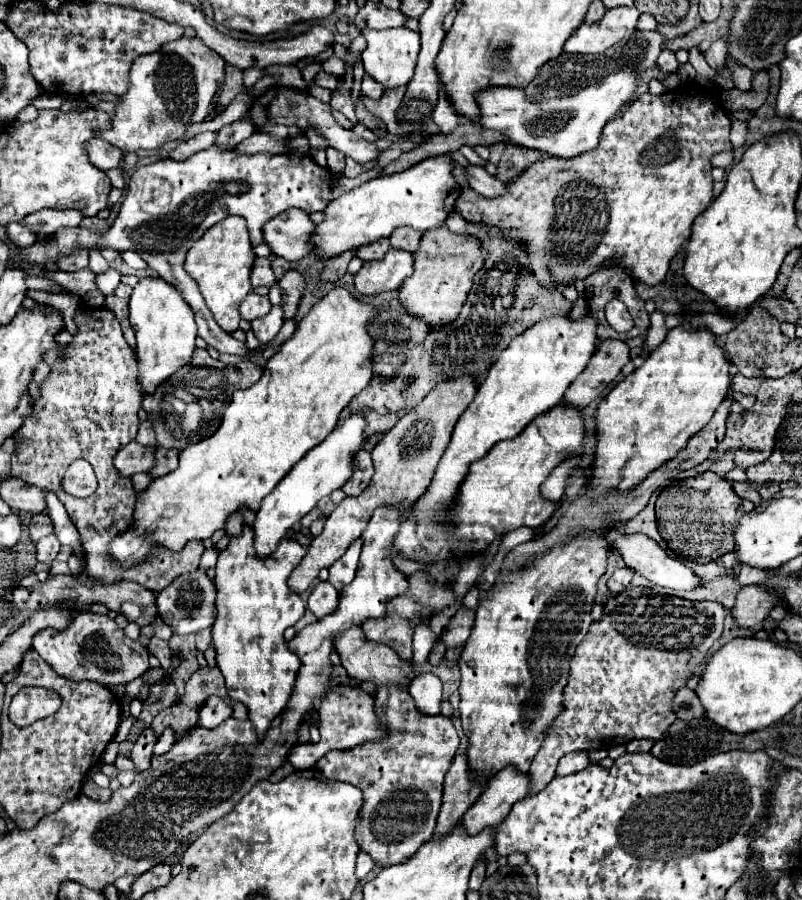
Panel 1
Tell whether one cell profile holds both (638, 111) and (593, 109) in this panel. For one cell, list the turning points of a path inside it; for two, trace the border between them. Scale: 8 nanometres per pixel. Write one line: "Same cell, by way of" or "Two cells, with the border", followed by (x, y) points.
Two cells, with the border (568, 158), (594, 150), (599, 145), (599, 138), (605, 124), (616, 118), (625, 108), (628, 108), (634, 99)

